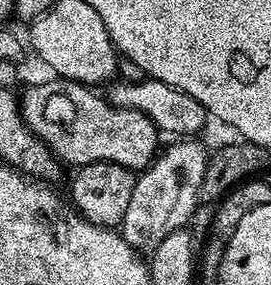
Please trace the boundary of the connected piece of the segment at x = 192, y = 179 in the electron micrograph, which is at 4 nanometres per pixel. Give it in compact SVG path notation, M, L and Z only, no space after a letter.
M174 139L171 142L137 174L132 187L132 199L120 226L120 236L136 251L153 251L168 235L186 229L194 208L200 205L208 149L198 139Z

